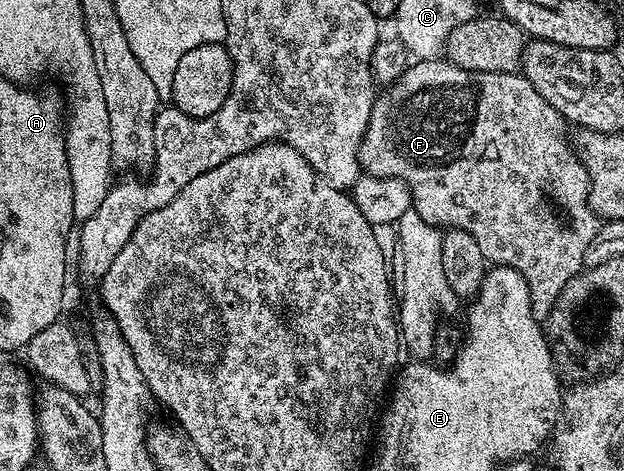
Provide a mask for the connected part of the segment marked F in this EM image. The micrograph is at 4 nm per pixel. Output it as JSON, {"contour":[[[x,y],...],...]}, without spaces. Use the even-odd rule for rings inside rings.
{"contour":[[[436,58],[433,60],[413,62],[406,67],[405,71],[384,89],[385,92],[376,97],[373,101],[371,118],[367,122],[367,130],[361,138],[359,146],[359,162],[362,169],[370,176],[379,178],[399,178],[409,187],[409,193],[413,199],[412,211],[419,214],[419,218],[426,220],[428,224],[435,224],[442,230],[450,228],[462,228],[479,242],[479,250],[483,250],[486,261],[490,265],[502,268],[513,268],[529,284],[529,293],[533,303],[533,315],[538,318],[548,316],[551,306],[559,298],[563,286],[571,282],[578,272],[585,268],[585,251],[587,246],[594,240],[595,234],[601,228],[602,221],[597,212],[588,204],[590,196],[590,175],[587,168],[581,161],[576,149],[567,144],[568,123],[554,108],[527,82],[527,78],[517,72],[472,72],[463,70],[459,66],[450,64],[448,59]],[[543,184],[560,184],[561,187],[575,191],[575,216],[569,220],[569,229],[564,232],[561,224],[545,209],[545,192]]]}

